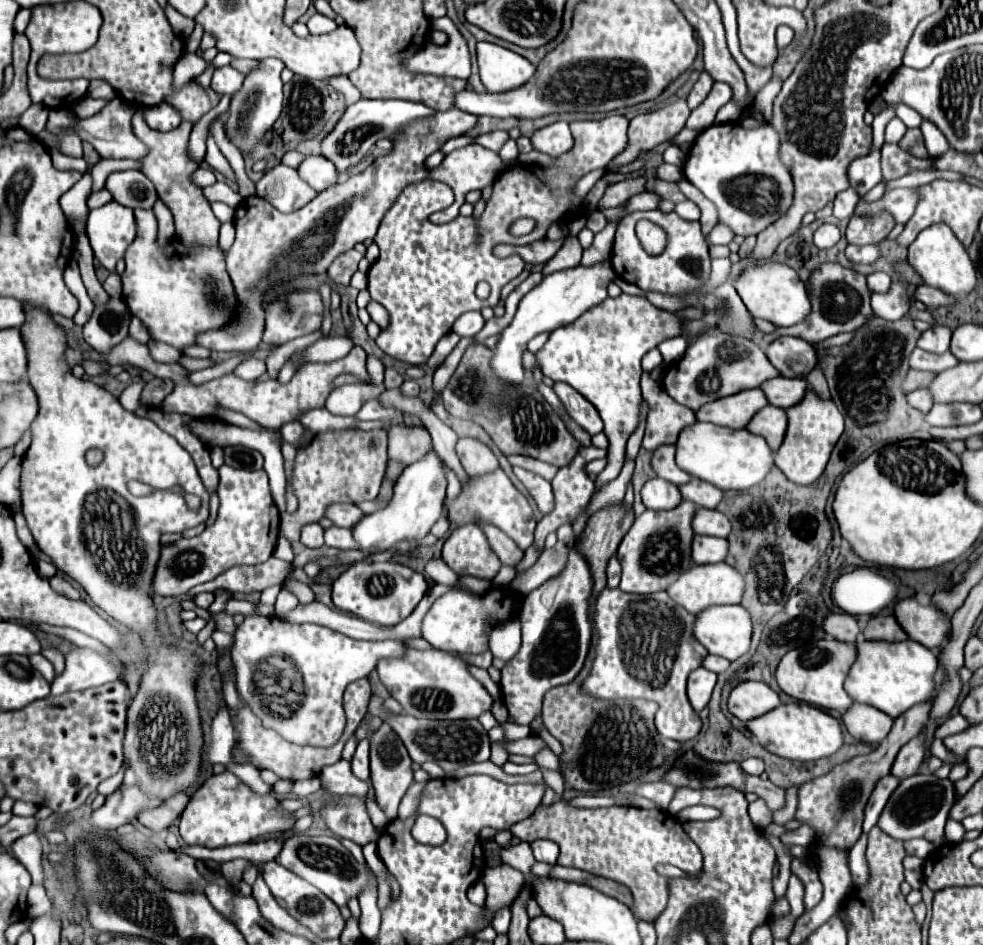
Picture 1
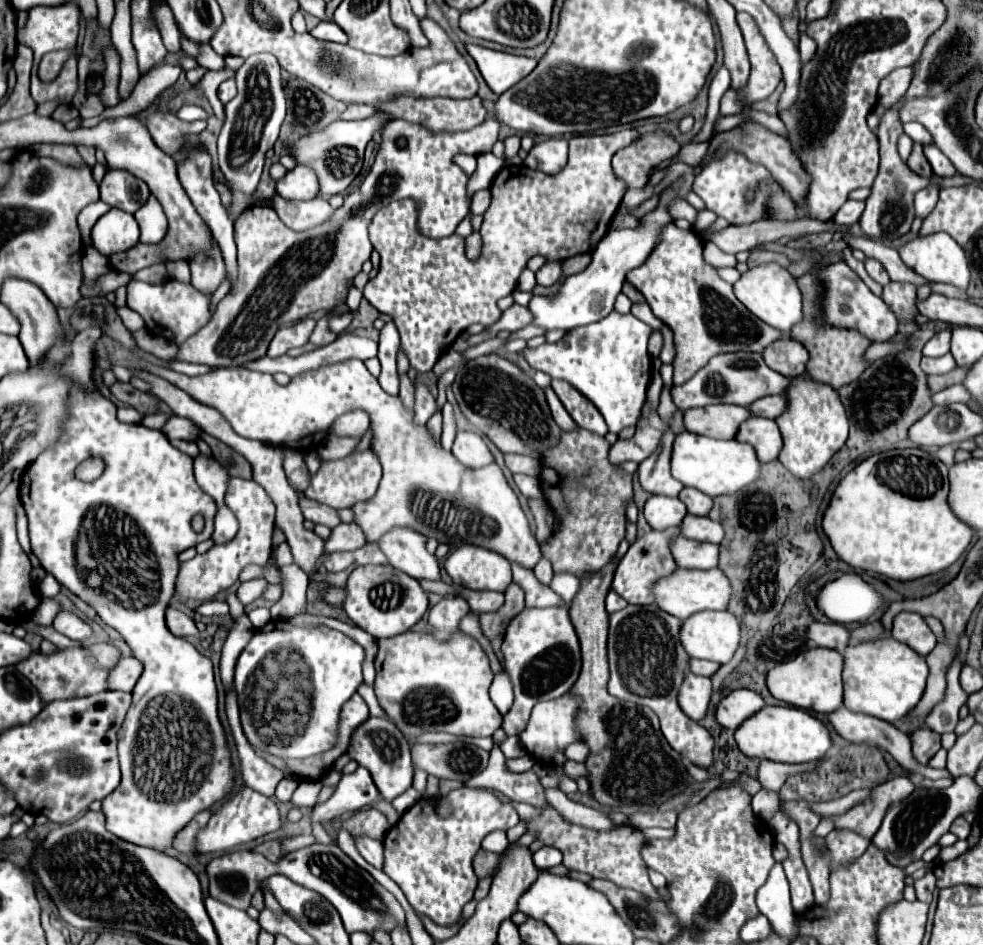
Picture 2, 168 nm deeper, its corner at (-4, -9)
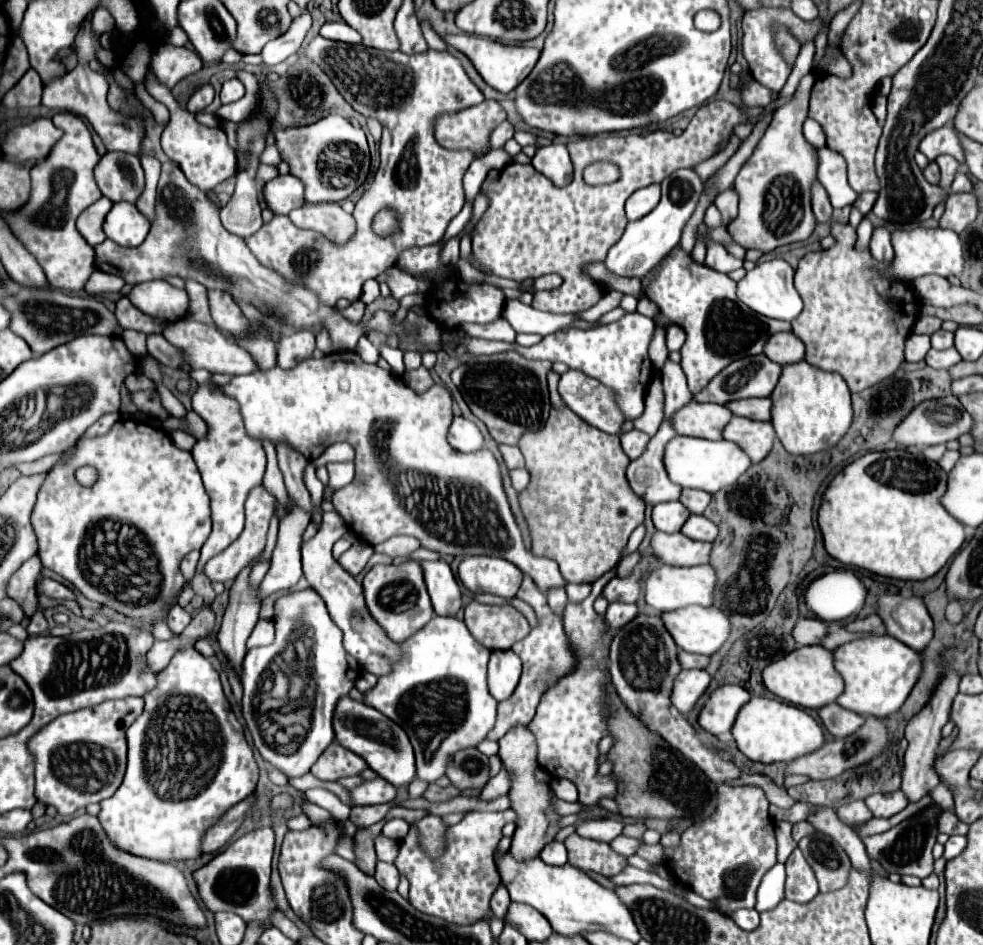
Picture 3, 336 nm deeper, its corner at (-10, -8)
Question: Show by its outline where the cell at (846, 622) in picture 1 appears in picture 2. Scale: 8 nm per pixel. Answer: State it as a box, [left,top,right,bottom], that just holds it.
[806,622,850,650]

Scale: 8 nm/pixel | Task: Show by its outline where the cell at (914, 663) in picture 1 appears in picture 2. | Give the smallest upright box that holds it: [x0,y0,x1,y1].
[844,638,928,722]

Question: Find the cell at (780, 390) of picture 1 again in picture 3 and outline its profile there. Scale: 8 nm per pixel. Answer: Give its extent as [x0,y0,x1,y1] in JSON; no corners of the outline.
[728,399,772,421]

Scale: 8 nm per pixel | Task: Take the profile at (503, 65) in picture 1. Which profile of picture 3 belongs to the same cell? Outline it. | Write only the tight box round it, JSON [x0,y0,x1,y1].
[444,33,540,93]

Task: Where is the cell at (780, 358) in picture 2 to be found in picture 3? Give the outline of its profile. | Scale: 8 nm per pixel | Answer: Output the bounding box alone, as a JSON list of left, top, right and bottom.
[764,333,804,367]

